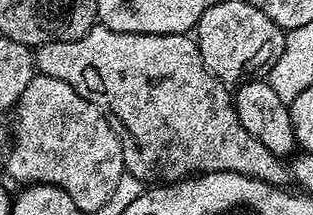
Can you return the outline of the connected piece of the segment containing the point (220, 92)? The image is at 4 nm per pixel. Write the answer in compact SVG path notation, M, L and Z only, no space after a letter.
M97 24L78 40L35 47L34 57L39 73L70 84L78 96L90 100L90 104L107 112L117 123L124 122L136 145L136 150L128 148L124 151L126 170L139 182L171 184L189 176L230 172L244 174L247 178L261 178L272 186L289 185L289 167L285 163L283 166L277 155L258 144L258 140L242 128L233 91L204 67L195 37L188 34L127 34Z

